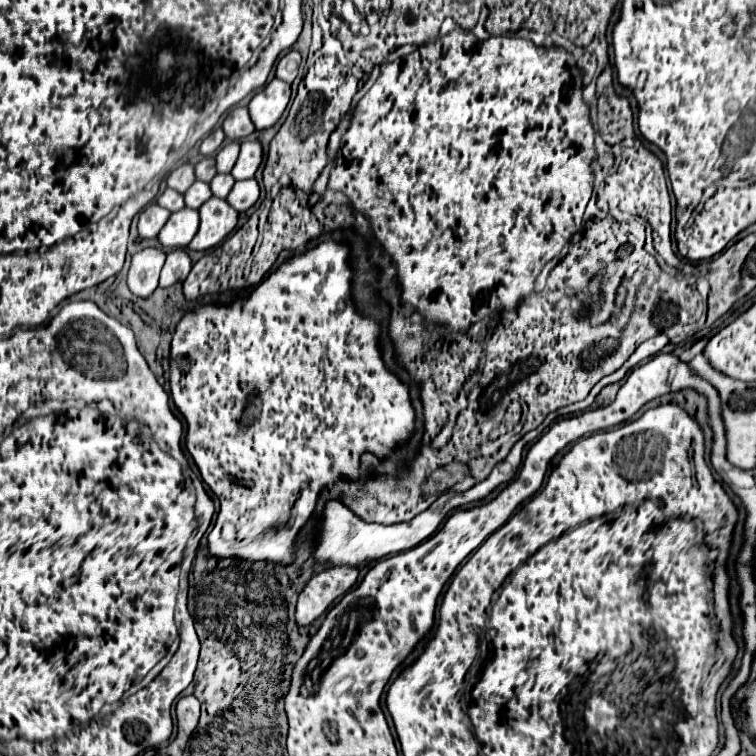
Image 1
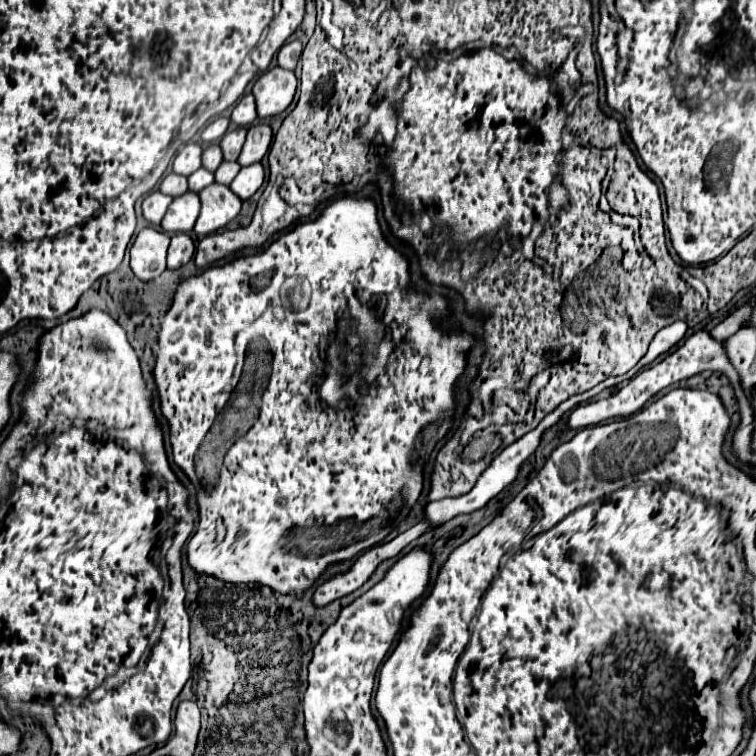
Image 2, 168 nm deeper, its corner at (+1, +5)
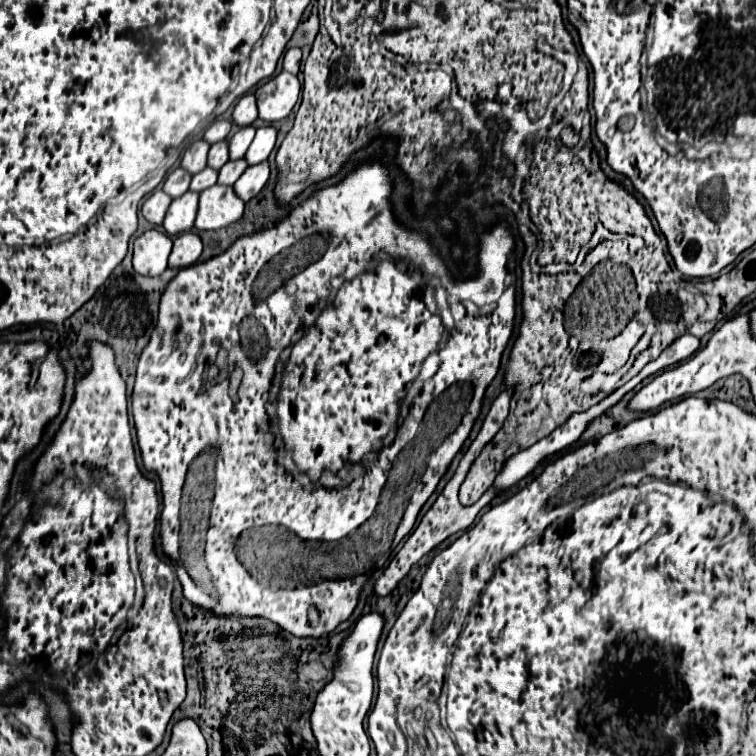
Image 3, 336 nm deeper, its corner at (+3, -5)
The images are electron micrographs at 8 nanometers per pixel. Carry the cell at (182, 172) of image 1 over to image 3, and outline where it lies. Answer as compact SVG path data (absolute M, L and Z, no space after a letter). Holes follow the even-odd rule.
M196 139L190 147L186 147L180 167L184 167L184 171L188 171L190 175L200 173L206 167L206 155L208 155L210 145L204 139Z

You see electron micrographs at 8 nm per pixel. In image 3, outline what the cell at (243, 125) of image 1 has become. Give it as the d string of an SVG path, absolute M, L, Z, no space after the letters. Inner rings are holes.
M246 93L234 107L232 119L238 127L248 127L258 119L258 109L256 109L256 99L252 93Z

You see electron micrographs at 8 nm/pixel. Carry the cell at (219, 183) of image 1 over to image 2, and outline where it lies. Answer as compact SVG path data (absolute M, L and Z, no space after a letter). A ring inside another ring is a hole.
M222 161L214 175L216 175L216 181L218 181L218 183L222 183L222 185L230 185L232 179L238 175L238 171L240 171L238 161Z

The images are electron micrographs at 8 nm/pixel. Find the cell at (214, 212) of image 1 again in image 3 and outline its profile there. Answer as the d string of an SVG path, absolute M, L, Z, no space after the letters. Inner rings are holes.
M212 185L200 193L196 217L198 231L216 231L232 225L244 215L244 201L236 197L232 187Z

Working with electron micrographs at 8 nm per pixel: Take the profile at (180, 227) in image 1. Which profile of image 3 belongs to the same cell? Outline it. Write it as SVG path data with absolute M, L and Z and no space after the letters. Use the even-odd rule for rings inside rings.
M186 191L182 197L172 201L162 227L172 237L188 233L194 229L196 213L198 213L198 195L192 191Z

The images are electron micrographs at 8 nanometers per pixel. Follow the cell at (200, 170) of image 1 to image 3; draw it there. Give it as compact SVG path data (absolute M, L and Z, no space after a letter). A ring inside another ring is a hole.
M220 141L220 143L214 143L208 151L208 167L220 171L220 167L228 161L228 143L226 141Z

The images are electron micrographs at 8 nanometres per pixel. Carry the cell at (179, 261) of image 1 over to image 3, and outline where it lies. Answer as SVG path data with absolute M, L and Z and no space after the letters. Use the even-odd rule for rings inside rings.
M186 233L186 235L178 235L174 239L174 247L168 259L168 267L172 269L184 269L190 267L198 261L202 253L202 241L196 233Z

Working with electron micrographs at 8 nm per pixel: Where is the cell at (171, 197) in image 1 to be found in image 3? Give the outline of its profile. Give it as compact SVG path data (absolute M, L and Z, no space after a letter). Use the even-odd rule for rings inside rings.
M174 169L170 175L168 175L168 179L164 181L164 185L162 185L162 189L172 197L172 199L176 199L176 197L182 197L186 191L188 191L188 185L190 185L190 173L186 173L184 169Z

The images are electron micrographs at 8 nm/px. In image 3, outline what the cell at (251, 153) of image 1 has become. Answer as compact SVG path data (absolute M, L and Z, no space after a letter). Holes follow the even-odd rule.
M260 127L254 135L250 149L246 151L246 157L244 157L246 163L258 165L258 163L266 161L274 149L274 143L276 143L276 129L274 127Z

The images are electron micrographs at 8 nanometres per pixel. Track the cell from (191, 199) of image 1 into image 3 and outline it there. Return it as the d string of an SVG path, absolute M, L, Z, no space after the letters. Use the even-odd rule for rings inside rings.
M206 167L206 169L202 169L200 173L196 173L196 175L192 177L190 189L192 189L194 193L202 193L204 189L208 189L208 187L212 187L212 185L216 183L216 177L218 177L218 171Z

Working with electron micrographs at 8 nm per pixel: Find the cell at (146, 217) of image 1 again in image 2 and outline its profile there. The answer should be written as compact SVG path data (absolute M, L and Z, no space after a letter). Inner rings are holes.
M158 189L152 191L152 193L144 199L144 203L142 203L144 217L146 217L150 223L160 225L160 221L162 221L162 217L164 217L164 213L166 213L166 209L168 209L170 203L172 203L172 197L170 197L170 195L160 193Z

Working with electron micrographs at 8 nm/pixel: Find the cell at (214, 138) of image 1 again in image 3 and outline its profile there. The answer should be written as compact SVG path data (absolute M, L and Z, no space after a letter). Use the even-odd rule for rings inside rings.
M218 119L218 121L214 121L214 123L208 127L208 131L204 133L204 139L206 139L210 145L214 145L214 143L218 143L218 141L224 141L224 139L228 137L228 133L230 133L230 127L232 127L230 121Z

